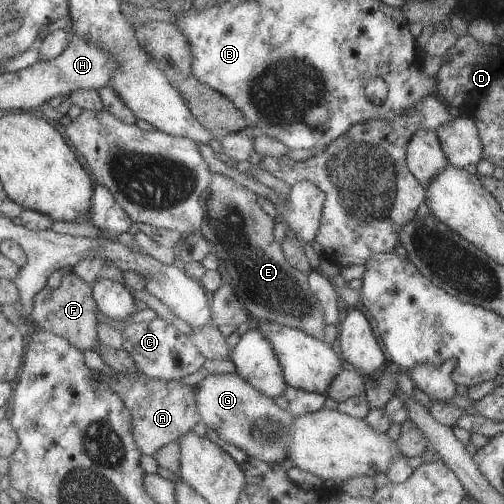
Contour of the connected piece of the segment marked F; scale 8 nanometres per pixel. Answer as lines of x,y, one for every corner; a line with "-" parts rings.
69,270
63,277
62,283
55,289
45,287
34,300
32,320
37,322
41,329
68,338
73,346
81,350
93,349
98,353
97,339
97,310
98,302
94,297
94,288
75,271

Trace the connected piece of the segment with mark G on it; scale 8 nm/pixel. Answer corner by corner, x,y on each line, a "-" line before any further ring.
239,373
209,375
197,386
200,413
207,428
216,430
227,442
237,445
250,457
273,464
289,459
291,436
294,433
294,414
278,405
276,399
256,389

